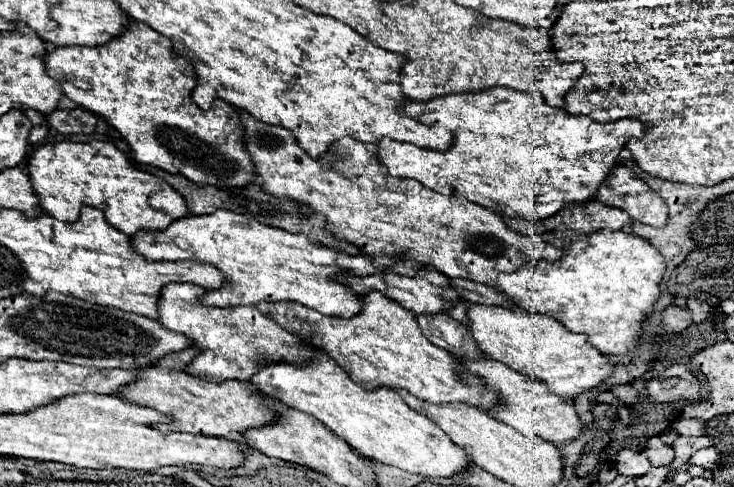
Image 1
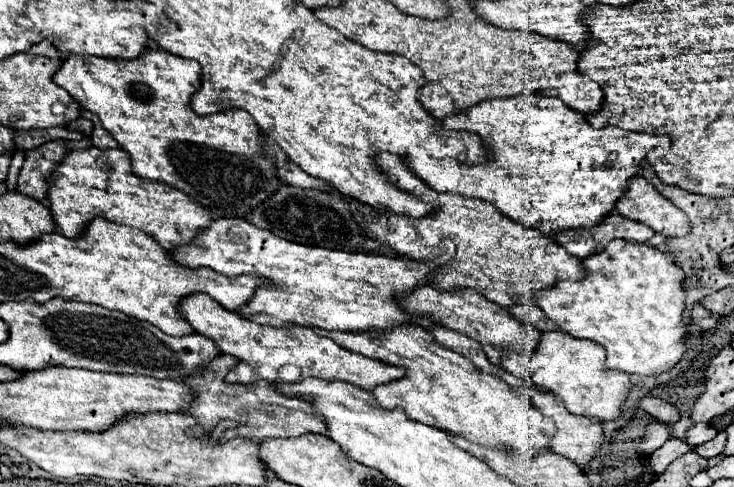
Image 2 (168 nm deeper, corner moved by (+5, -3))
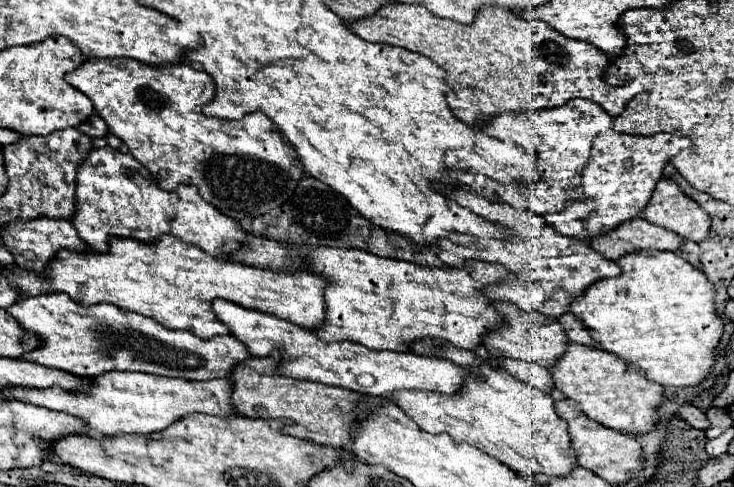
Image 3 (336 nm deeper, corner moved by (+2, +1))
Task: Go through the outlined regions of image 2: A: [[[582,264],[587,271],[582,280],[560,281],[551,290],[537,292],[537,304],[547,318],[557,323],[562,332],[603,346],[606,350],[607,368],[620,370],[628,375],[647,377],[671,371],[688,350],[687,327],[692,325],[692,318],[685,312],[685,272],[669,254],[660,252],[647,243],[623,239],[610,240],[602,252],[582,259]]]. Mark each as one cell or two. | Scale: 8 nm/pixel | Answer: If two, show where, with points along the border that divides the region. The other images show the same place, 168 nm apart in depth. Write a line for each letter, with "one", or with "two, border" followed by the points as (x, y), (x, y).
A: one

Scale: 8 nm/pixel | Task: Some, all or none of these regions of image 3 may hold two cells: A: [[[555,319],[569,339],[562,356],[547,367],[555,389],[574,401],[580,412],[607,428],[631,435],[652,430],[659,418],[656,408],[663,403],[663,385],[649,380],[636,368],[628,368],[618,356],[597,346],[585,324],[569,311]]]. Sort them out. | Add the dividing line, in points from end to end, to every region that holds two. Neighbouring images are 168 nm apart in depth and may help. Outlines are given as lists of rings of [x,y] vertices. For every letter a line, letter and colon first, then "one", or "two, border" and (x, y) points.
A: two, border (569, 342), (583, 343), (597, 346)

